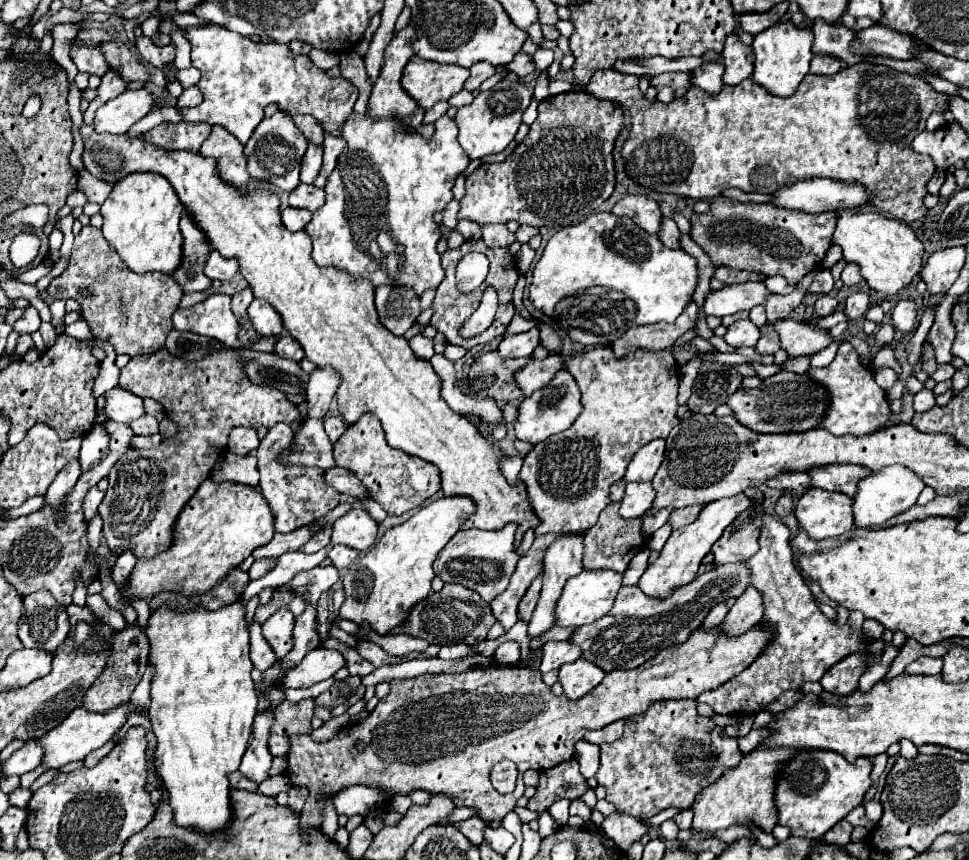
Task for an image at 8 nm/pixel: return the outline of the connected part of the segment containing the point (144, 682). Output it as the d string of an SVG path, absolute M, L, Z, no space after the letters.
M151 662L147 664L147 670L141 678L141 682L137 684L133 696L131 696L131 702L129 704L123 704L111 712L103 712L103 714L91 714L91 712L85 712L83 708L75 708L65 720L63 724L55 726L53 730L49 730L45 736L41 736L37 742L41 744L43 748L43 760L41 764L47 766L47 768L61 768L69 762L75 762L75 760L83 760L89 752L101 748L107 740L111 740L111 736L115 734L117 728L121 728L127 720L127 714L129 712L137 712L137 708L149 708L149 688L151 688L151 680L155 676L155 670L151 666Z

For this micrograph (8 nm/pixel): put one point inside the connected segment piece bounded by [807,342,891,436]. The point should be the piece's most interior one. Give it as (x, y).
(857, 405)

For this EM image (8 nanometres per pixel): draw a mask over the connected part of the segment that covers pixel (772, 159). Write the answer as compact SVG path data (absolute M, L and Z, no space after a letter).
M861 62L839 70L835 76L807 74L797 92L787 98L773 96L747 78L739 86L725 86L717 96L701 88L689 88L683 98L675 98L669 104L659 100L649 102L639 90L637 76L617 70L595 72L585 90L599 100L617 100L629 110L631 128L621 156L629 178L643 188L705 200L719 196L725 188L773 194L783 188L783 180L787 178L835 178L861 182L873 194L873 206L897 220L913 222L927 212L923 196L927 194L925 184L933 176L935 164L933 160L925 160L925 154L911 150L911 140L925 130L929 114L941 112L941 104L943 110L947 108L947 94L939 94L927 82L891 70L889 66Z

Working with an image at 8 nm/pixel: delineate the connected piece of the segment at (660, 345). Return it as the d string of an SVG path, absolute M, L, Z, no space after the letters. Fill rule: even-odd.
M691 300L673 324L651 324L651 326L631 328L631 332L623 334L619 340L613 340L611 348L619 358L629 354L631 348L647 348L647 350L669 348L677 342L677 338L681 338L687 330L695 326L697 314L699 306Z

